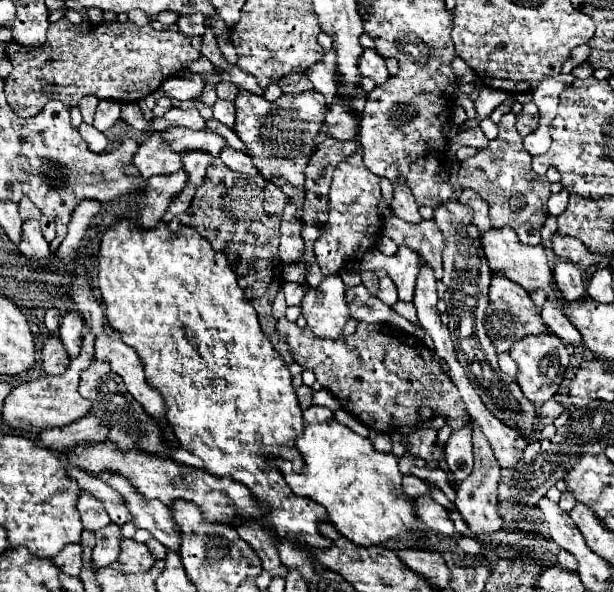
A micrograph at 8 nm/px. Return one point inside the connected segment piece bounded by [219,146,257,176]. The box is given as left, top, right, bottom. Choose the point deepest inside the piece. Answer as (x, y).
(238, 161)

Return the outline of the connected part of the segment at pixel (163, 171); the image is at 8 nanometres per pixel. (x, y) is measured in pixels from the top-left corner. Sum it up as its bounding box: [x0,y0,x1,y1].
[133,134,181,178]

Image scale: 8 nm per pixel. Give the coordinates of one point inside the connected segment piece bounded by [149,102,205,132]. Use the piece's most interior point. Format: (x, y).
(184, 115)

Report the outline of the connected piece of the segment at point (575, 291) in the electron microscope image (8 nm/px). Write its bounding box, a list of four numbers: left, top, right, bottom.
[553,262,585,300]

